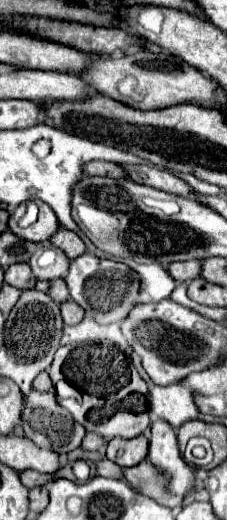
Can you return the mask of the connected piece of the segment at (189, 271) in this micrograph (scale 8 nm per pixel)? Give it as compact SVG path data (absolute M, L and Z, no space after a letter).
M182 261L182 263L172 263L168 267L168 273L178 281L186 281L186 279L196 279L202 275L202 261Z

